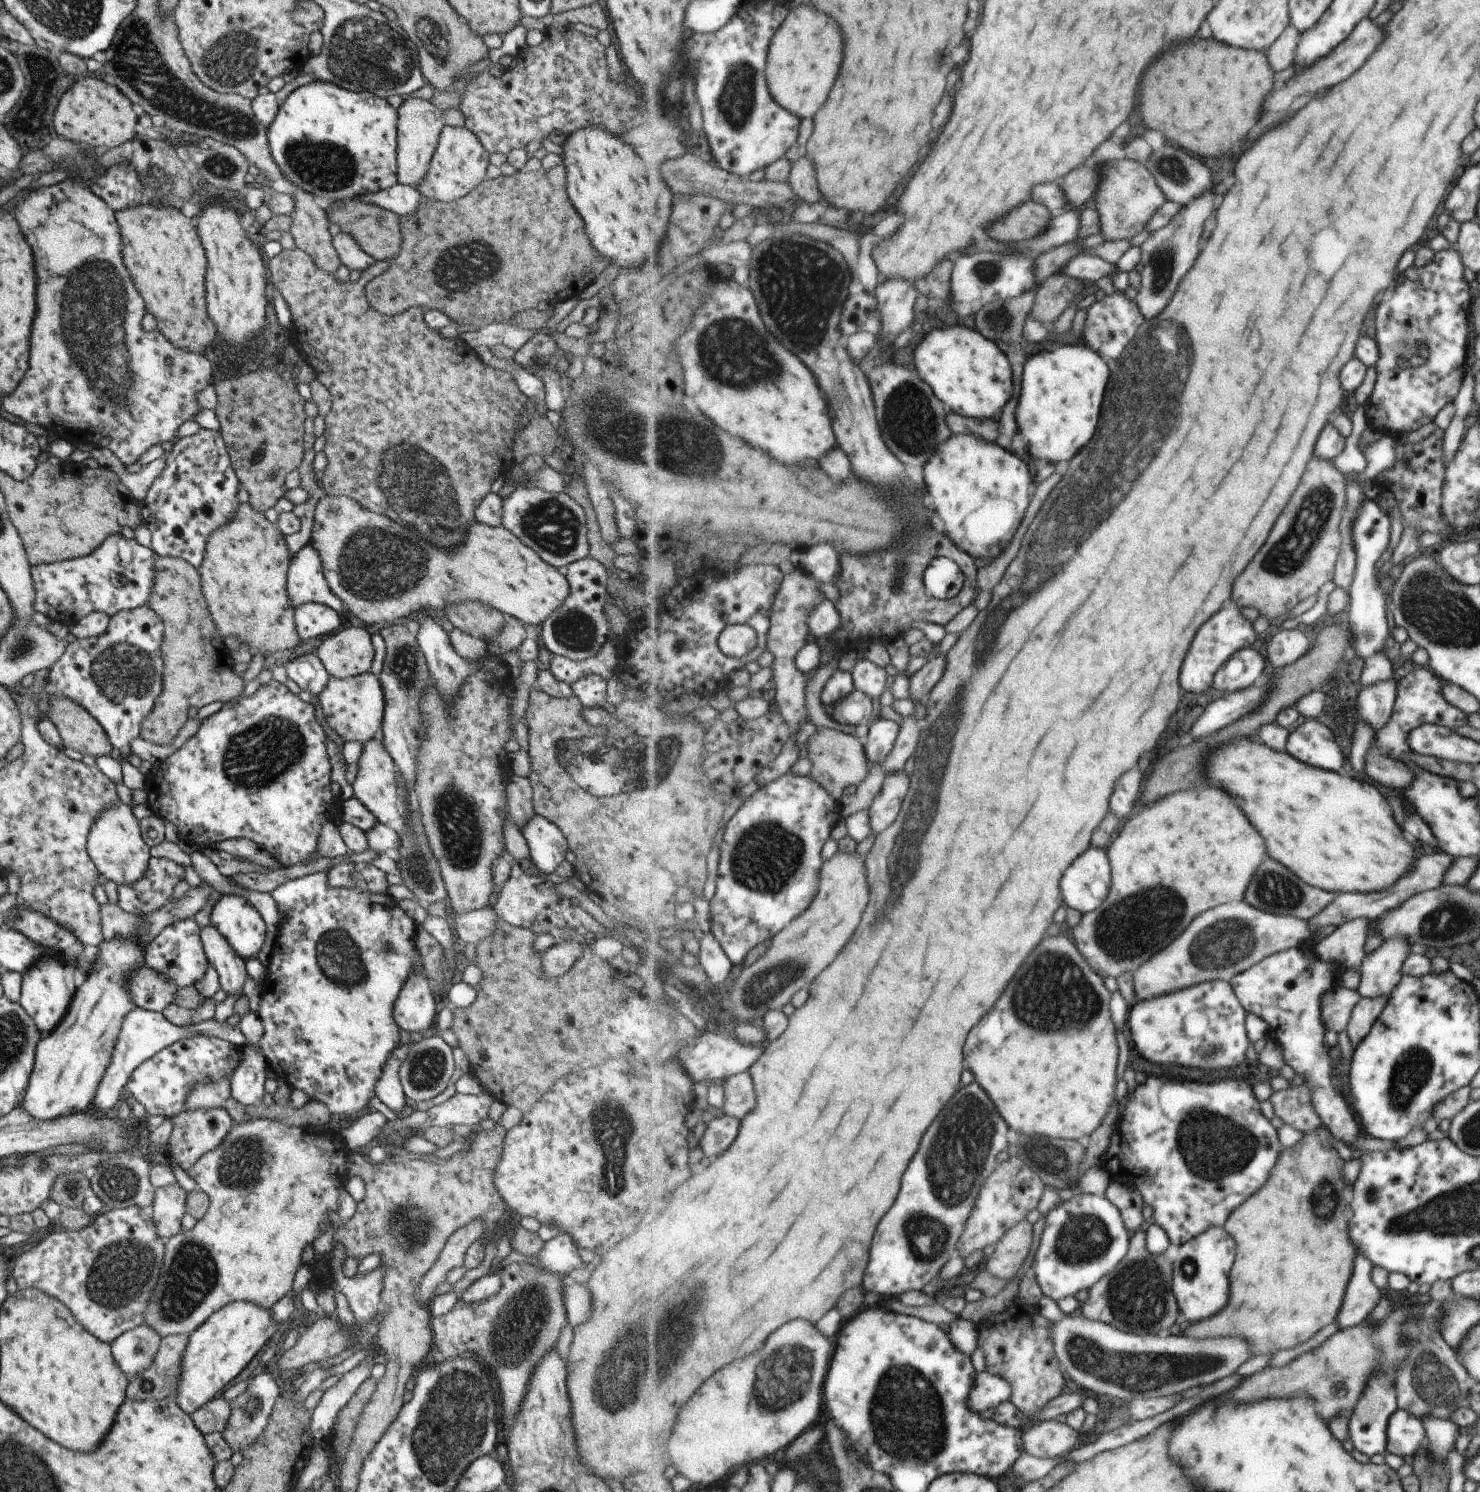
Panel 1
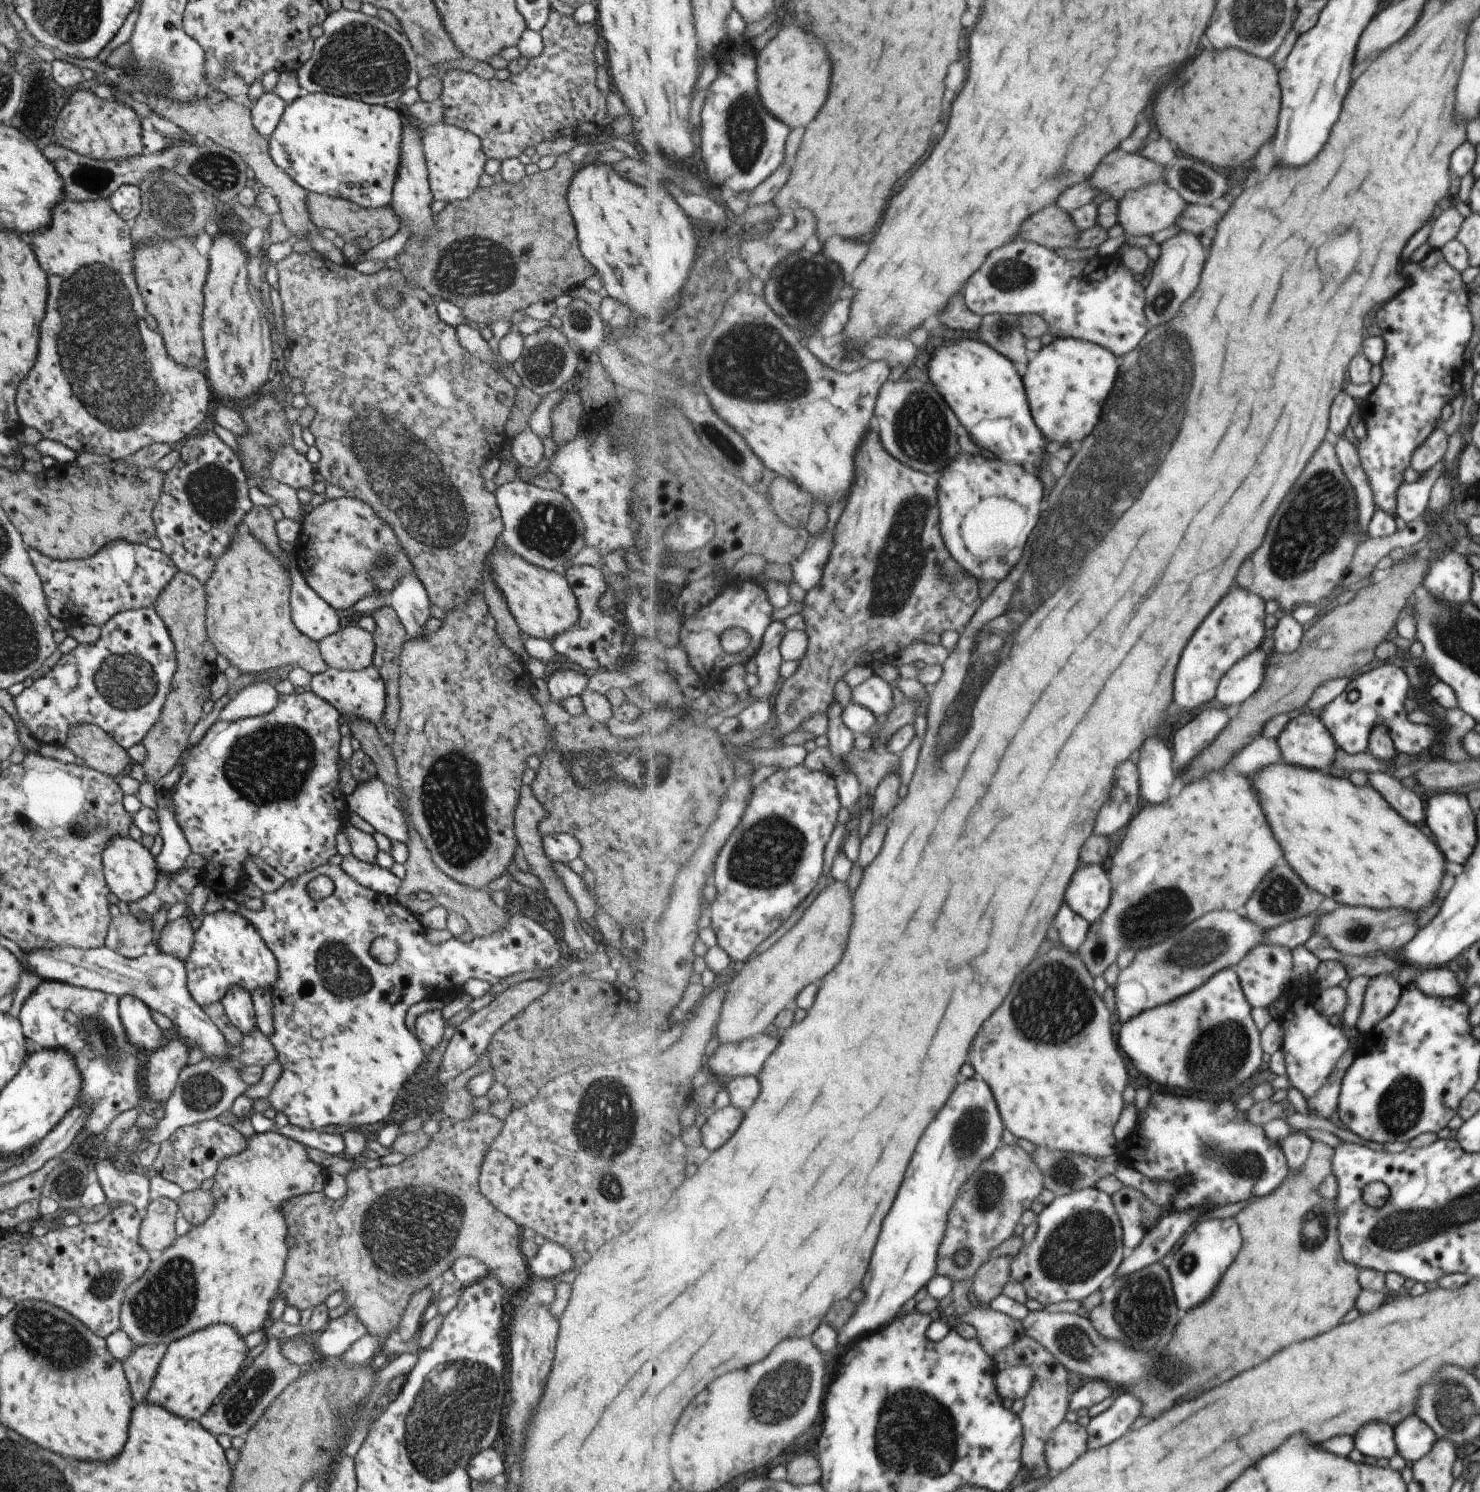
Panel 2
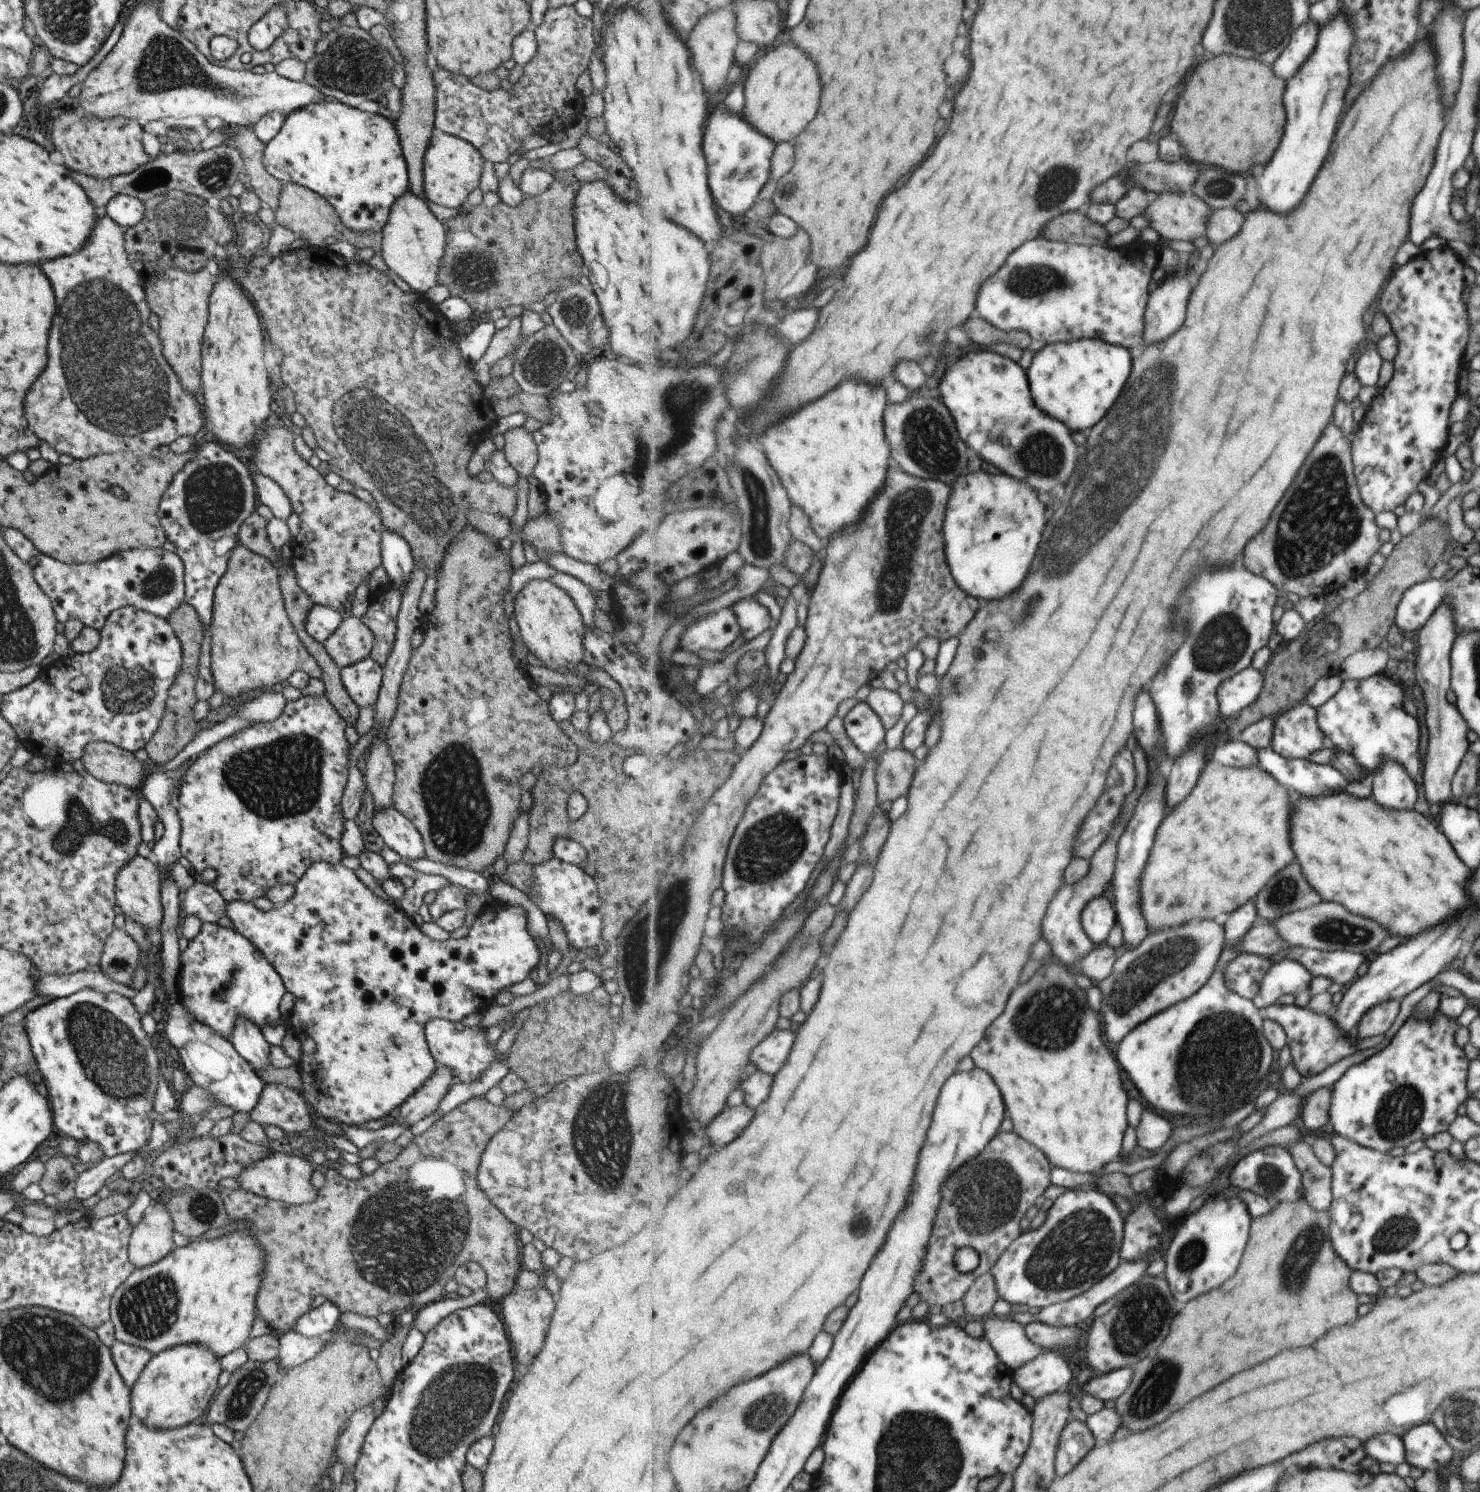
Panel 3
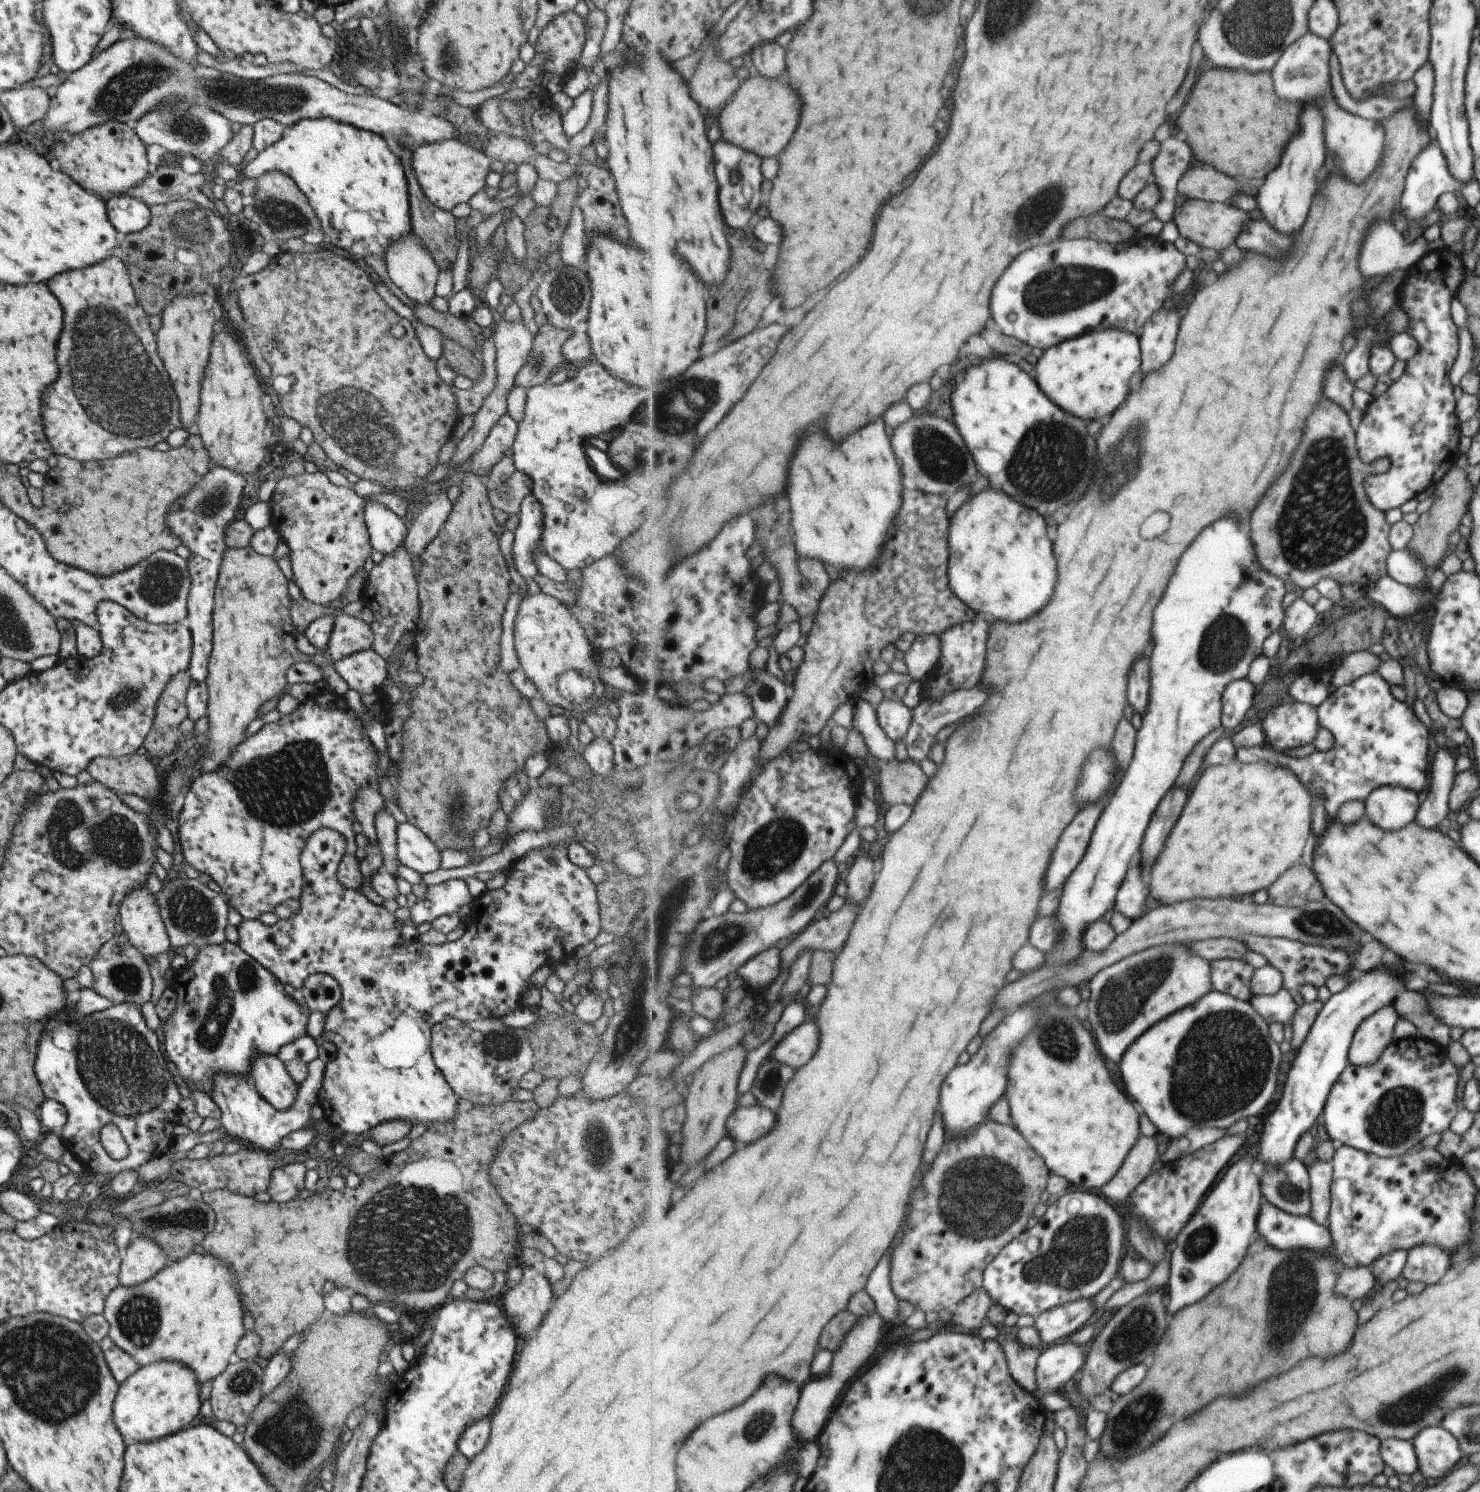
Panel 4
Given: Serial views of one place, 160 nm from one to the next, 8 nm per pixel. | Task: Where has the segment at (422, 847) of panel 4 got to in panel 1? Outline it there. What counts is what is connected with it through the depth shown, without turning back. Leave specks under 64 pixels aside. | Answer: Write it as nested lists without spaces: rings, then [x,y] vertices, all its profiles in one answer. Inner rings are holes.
[[[371,738],[362,743],[361,754],[356,765],[357,773],[351,784],[353,797],[357,798],[371,814],[374,814],[377,823],[385,825],[387,822],[391,822],[391,820],[397,820],[400,816],[400,808],[396,768],[393,759],[383,746],[382,740]]]

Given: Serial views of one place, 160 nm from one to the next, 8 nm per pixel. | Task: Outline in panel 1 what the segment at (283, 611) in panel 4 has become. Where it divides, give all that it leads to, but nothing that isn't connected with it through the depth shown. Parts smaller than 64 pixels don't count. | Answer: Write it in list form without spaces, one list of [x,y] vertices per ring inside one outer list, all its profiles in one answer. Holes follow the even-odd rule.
[[[248,502],[239,503],[230,521],[207,535],[203,558],[197,568],[209,616],[220,636],[239,637],[242,647],[250,648],[251,656],[256,652],[267,656],[276,650],[296,646],[300,641],[294,625],[294,610],[286,593],[286,572],[290,558],[287,556],[285,537],[262,512],[255,510]]]

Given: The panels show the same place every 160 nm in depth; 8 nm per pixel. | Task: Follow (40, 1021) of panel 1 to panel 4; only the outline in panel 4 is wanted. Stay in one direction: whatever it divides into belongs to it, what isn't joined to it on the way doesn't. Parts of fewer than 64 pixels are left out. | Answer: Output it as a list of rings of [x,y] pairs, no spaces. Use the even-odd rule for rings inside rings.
[[[73,995],[69,1000],[69,1003],[64,1011],[57,1013],[56,1015],[51,1015],[47,1017],[42,1024],[42,1031],[40,1032],[40,1037],[36,1043],[35,1058],[33,1063],[33,1070],[36,1079],[39,1081],[40,1089],[44,1094],[45,1099],[51,1099],[58,1102],[63,1106],[66,1112],[66,1119],[63,1123],[62,1128],[59,1130],[58,1135],[65,1149],[67,1149],[75,1158],[82,1162],[83,1171],[88,1171],[89,1174],[108,1174],[112,1176],[115,1173],[121,1171],[137,1170],[142,1164],[145,1164],[149,1159],[159,1156],[160,1154],[165,1154],[169,1152],[169,1144],[173,1142],[173,1137],[175,1136],[172,1131],[172,1126],[177,1124],[178,1110],[177,1103],[181,1100],[179,1092],[177,1091],[177,1086],[173,1083],[173,1078],[171,1074],[167,1071],[167,1066],[165,1065],[165,1060],[161,1055],[161,1050],[159,1046],[162,1044],[160,1042],[160,1035],[156,1030],[153,1030],[145,1025],[143,1021],[143,1016],[141,1015],[140,1006],[133,1003],[117,1003],[108,1008],[89,1013],[83,1017],[78,1023],[68,1023],[68,1017],[73,1016],[75,1011],[76,996]],[[107,1123],[113,1123],[119,1129],[120,1135],[123,1137],[125,1144],[127,1145],[127,1154],[119,1160],[113,1160],[109,1158],[109,1155],[105,1152],[105,1149],[101,1146],[99,1142],[98,1132],[101,1126]]]

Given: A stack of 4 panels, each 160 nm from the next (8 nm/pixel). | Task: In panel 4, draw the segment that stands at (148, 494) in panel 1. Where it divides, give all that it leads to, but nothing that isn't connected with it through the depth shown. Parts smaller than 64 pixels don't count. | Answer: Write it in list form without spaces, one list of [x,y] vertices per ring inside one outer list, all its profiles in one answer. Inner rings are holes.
[[[209,462],[207,472],[198,478],[198,481],[192,486],[192,489],[187,490],[183,496],[178,496],[170,509],[166,510],[164,522],[167,528],[174,534],[180,544],[185,546],[189,551],[189,557],[186,560],[187,570],[190,578],[189,592],[186,598],[186,617],[182,624],[189,629],[191,637],[190,642],[190,659],[187,666],[187,672],[190,676],[190,683],[186,690],[185,706],[187,709],[186,716],[195,721],[200,716],[206,714],[208,692],[206,687],[206,666],[212,649],[212,608],[214,607],[214,586],[216,578],[218,577],[218,570],[220,567],[221,557],[223,551],[227,548],[225,542],[225,531],[231,520],[237,504],[243,492],[243,485],[246,477],[242,474],[236,473],[236,470],[228,469],[213,462]]]

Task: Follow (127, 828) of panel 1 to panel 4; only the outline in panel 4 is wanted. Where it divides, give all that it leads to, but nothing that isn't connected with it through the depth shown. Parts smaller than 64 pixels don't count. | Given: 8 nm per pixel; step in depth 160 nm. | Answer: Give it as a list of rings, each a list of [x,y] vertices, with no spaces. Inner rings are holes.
[[[147,887],[131,889],[119,903],[118,914],[122,932],[143,958],[148,957],[150,964],[156,954],[171,952],[156,896]]]

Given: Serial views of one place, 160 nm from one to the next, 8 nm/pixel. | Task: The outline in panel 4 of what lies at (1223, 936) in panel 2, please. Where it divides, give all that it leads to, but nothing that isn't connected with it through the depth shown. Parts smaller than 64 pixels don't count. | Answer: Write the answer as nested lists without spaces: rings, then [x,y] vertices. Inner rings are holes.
[[[1186,944],[1148,948],[1104,968],[1089,981],[1086,1023],[1095,1031],[1109,1060],[1121,1062],[1130,1046],[1153,1025],[1194,1005],[1213,990],[1212,963]]]

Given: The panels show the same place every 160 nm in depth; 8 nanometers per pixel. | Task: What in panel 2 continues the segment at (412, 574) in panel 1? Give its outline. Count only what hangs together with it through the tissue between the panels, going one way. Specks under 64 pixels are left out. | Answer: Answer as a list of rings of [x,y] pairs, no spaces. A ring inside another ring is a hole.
[[[341,496],[317,505],[305,515],[300,523],[300,534],[294,540],[292,554],[305,582],[333,610],[350,608],[359,598],[382,592],[386,597],[404,575],[413,574],[412,564],[406,552],[393,534],[391,527],[383,522],[374,510],[355,497]],[[490,548],[486,554],[490,578],[499,589],[508,611],[514,616],[524,637],[550,640],[575,625],[578,617],[576,598],[565,577],[555,571],[535,566],[509,549]]]

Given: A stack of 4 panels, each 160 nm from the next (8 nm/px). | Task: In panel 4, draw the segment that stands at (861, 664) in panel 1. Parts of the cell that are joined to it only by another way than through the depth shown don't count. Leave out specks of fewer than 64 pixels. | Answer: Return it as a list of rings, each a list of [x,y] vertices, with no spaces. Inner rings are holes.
[[[881,700],[878,707],[878,719],[886,733],[895,741],[905,742],[909,727],[913,720],[912,708],[907,708],[900,701]]]

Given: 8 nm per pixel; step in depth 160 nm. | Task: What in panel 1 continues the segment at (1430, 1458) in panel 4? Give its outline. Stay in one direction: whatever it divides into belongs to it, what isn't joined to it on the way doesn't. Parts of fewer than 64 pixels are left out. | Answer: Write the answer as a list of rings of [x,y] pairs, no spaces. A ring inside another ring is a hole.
[[[1395,1409],[1386,1424],[1385,1453],[1414,1456],[1428,1444],[1421,1420],[1406,1410]]]

